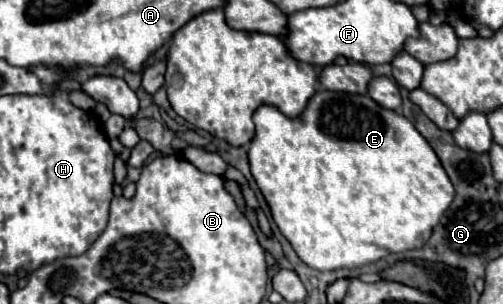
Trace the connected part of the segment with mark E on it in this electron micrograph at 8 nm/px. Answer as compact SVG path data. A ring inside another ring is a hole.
M319 90L311 96L307 108L303 110L303 114L299 118L289 118L285 114L281 114L281 110L277 110L275 106L263 104L253 112L253 122L255 122L255 136L249 144L249 166L251 166L251 174L271 210L271 216L277 224L277 228L281 230L281 234L291 242L293 250L297 252L297 256L311 268L315 270L337 270L337 268L357 268L369 262L375 262L379 258L383 258L389 252L401 252L401 250L409 250L409 248L421 248L429 236L431 236L431 228L441 220L443 212L447 210L447 206L451 204L455 192L453 192L453 184L449 180L449 176L445 174L445 170L441 168L441 162L437 160L437 154L433 152L433 148L429 146L429 142L421 136L421 132L417 132L417 128L413 128L413 124L401 116L395 110L385 110L383 106L379 106L375 100L371 100L369 96L357 96L357 94L345 94L345 92L329 92L329 90Z

